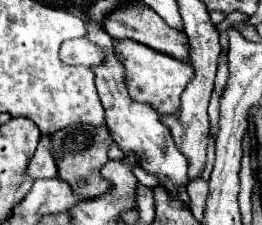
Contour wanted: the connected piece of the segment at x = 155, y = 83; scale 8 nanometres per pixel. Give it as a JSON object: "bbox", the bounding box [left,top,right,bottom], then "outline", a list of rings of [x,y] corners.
{"bbox":[114,39,194,115],"outline":[[[130,39],[126,41],[114,41],[114,49],[118,53],[120,63],[124,65],[124,75],[126,75],[126,87],[128,93],[134,101],[138,103],[146,103],[150,107],[154,107],[160,115],[170,115],[178,109],[180,103],[180,95],[186,89],[188,81],[192,79],[194,71],[192,65],[172,59],[170,55],[158,53],[150,47],[144,47],[142,43],[134,43]]]}

